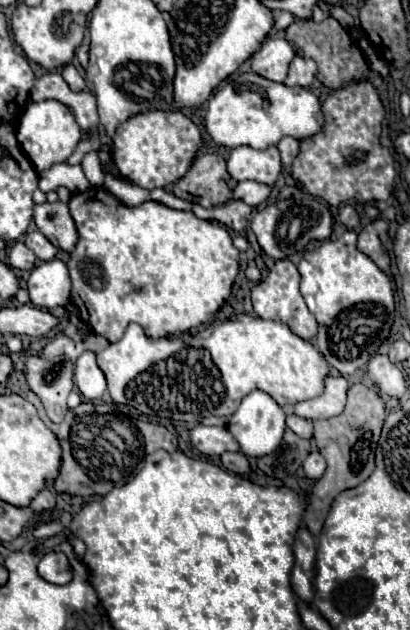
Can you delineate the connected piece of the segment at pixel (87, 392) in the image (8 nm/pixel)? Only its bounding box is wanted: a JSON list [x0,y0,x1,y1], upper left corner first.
[75,352,107,400]

